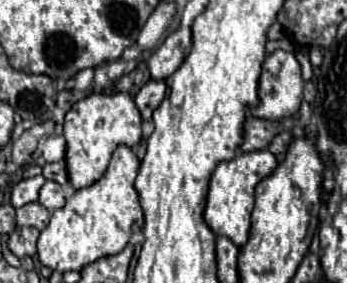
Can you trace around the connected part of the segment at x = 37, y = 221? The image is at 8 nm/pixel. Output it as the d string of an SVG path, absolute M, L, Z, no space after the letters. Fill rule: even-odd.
M28 203L20 209L16 209L16 223L20 227L36 227L36 229L44 229L50 221L50 213L40 205L40 203Z

